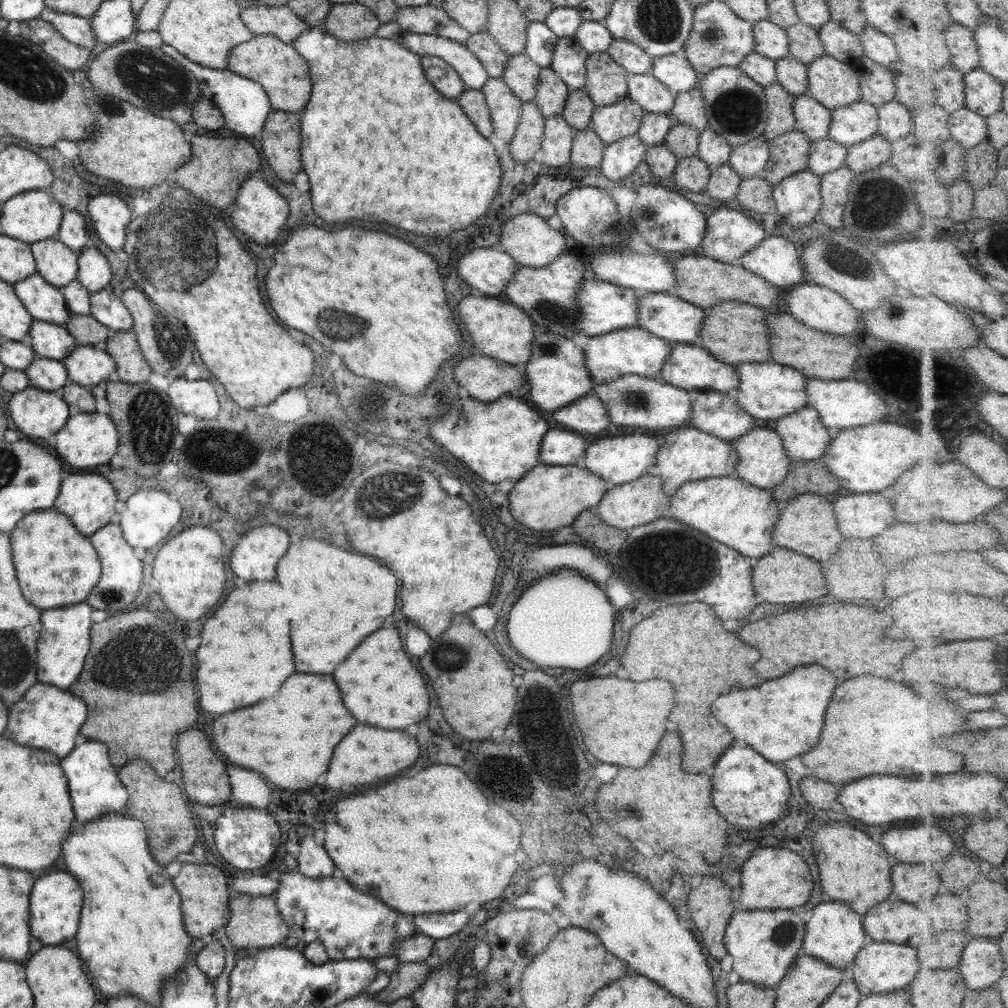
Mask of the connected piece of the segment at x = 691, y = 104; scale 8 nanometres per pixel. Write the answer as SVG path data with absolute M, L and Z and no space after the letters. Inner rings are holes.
M700 89L674 94L674 104L669 115L675 123L690 126L698 133L708 128Z

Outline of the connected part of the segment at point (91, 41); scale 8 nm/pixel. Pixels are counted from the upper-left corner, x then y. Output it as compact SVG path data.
M47 7L43 8L39 18L49 22L67 42L94 52L98 50L91 25L89 25L90 19L66 12L53 11Z

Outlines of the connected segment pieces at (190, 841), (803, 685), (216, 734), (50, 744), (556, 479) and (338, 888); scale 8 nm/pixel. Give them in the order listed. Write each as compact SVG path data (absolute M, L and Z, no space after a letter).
M132 759L125 763L117 772L117 777L127 792L123 813L144 824L149 854L155 858L155 862L165 866L175 856L191 852L193 844L197 843L198 825L185 806L181 790L175 784L163 782L159 776L155 776L151 765L141 759Z
M797 666L789 674L763 682L757 688L729 692L711 706L711 716L729 728L735 740L751 746L769 762L785 762L817 744L823 714L835 688L835 676L821 666Z
M291 674L279 692L253 706L219 716L211 726L215 748L241 768L263 774L265 780L285 790L307 788L327 770L335 744L353 728L355 718L341 706L339 690L331 676Z
M35 682L33 690L21 698L21 702L15 702L9 708L9 740L17 742L19 746L39 748L55 754L57 758L65 758L75 746L75 738L80 734L80 726L87 716L86 706L73 698L69 692L57 690L51 685Z
M539 462L519 482L515 482L513 490L507 496L509 512L513 520L517 520L519 524L531 530L555 530L558 526L570 526L581 510L594 510L608 486L609 484L580 465L549 466Z
M294 870L281 873L277 882L279 887L272 896L282 920L305 945L320 941L329 961L395 957L397 942L415 933L410 915L391 910L379 900L361 894L347 880L337 880L333 876L311 879Z

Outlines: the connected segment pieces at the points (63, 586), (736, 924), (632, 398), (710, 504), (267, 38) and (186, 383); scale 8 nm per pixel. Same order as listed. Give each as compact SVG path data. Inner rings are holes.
M55 509L35 510L29 518L21 518L16 522L17 530L11 532L13 538L13 562L17 562L17 578L21 578L21 590L25 590L25 598L33 602L35 608L61 608L69 604L83 602L91 588L97 584L99 578L99 560L85 536L81 536L64 514Z
M787 909L737 910L725 927L725 950L732 956L732 970L743 982L757 982L774 987L785 976L805 934L805 922Z
M625 374L609 383L594 383L590 392L605 404L612 428L635 426L655 430L669 426L683 427L687 424L691 413L691 394L686 390L669 386L660 379Z
M723 476L681 483L675 495L668 497L665 517L687 524L754 561L775 547L771 531L779 517L779 506L780 503L772 498L769 491L738 478Z
M252 35L251 39L229 49L226 69L261 85L273 111L299 112L311 92L305 59L295 52L291 44L271 35Z
M169 379L166 394L176 412L193 414L201 420L213 420L217 416L217 395L207 380Z

